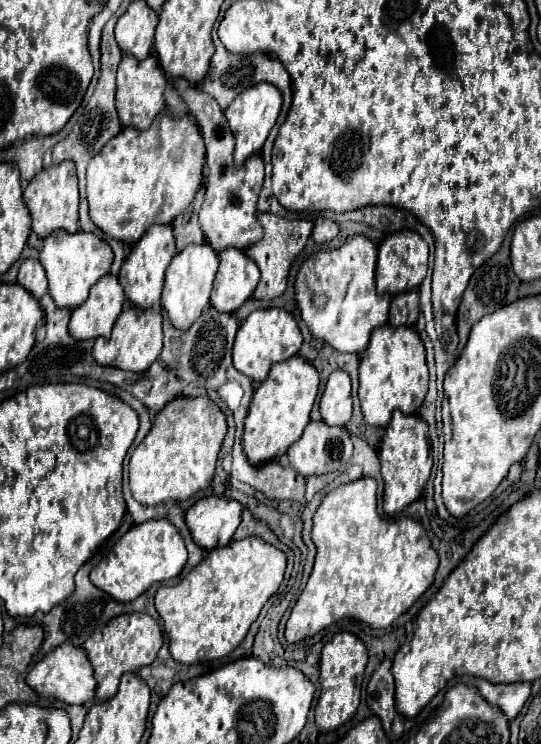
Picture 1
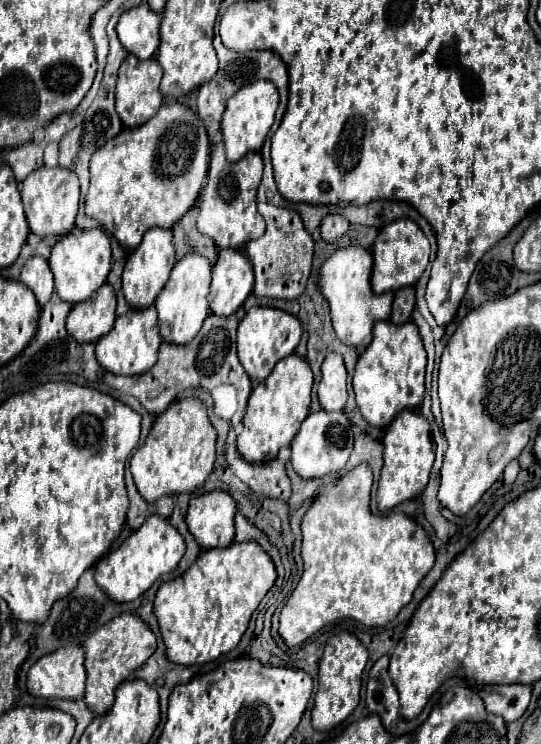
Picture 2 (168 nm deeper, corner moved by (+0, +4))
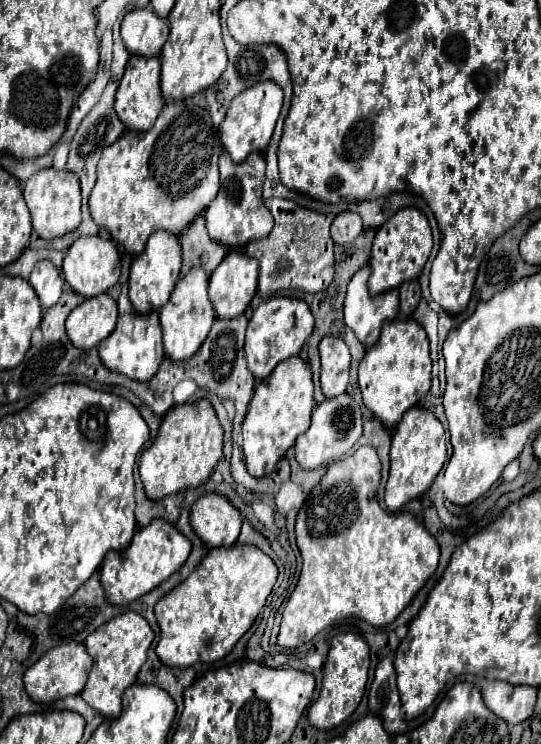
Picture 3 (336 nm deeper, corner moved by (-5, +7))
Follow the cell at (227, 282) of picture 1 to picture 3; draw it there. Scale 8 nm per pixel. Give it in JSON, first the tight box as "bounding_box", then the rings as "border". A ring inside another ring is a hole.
{"bounding_box":[208,251,258,319],"border":[[[232,251],[210,277],[208,299],[218,319],[234,319],[242,315],[256,293],[258,261],[244,253]]]}

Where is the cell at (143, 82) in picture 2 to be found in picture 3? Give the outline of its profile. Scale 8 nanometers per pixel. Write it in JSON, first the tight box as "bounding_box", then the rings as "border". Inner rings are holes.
{"bounding_box":[114,55,164,131],"border":[[[132,55],[126,65],[126,73],[118,85],[116,99],[114,99],[114,109],[120,117],[120,121],[130,131],[146,131],[146,129],[150,129],[150,125],[154,125],[162,107],[164,107],[164,99],[160,93],[160,61],[158,61],[158,57]]]}

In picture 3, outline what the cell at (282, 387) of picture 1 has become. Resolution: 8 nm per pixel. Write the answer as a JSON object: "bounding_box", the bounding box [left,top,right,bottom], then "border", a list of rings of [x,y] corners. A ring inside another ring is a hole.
{"bounding_box":[242,357,314,477],"border":[[[290,357],[278,363],[272,375],[260,381],[254,389],[244,425],[242,425],[242,451],[248,473],[252,477],[266,477],[274,471],[276,463],[296,443],[296,437],[310,427],[310,413],[314,409],[312,371],[300,357]]]}

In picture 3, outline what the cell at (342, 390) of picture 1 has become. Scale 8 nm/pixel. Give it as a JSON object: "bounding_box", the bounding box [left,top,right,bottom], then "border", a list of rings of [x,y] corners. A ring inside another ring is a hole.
{"bounding_box":[318,337,350,397],"border":[[[322,337],[318,351],[322,363],[322,391],[326,397],[336,397],[344,393],[348,385],[350,351],[340,337]]]}

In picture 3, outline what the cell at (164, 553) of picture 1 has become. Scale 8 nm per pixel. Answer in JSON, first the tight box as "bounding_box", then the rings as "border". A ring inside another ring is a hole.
{"bounding_box":[100,519,190,605],"border":[[[154,519],[148,527],[138,529],[130,547],[122,551],[110,551],[102,561],[100,583],[104,587],[106,601],[112,605],[128,605],[134,599],[150,593],[186,563],[190,547],[190,541],[164,519]]]}

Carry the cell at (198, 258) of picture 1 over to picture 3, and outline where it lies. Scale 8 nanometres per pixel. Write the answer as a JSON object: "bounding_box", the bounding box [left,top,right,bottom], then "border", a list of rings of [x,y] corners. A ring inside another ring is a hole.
{"bounding_box":[160,269,216,361],"border":[[[190,269],[190,273],[176,283],[170,301],[160,309],[160,325],[164,329],[164,351],[172,361],[186,361],[194,357],[202,341],[208,337],[216,319],[212,303],[208,301],[208,275],[204,269]]]}

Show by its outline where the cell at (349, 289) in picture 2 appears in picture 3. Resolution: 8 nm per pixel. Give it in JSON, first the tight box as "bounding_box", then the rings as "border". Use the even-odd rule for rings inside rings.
{"bounding_box":[344,265,398,347],"border":[[[364,265],[348,283],[344,301],[344,321],[364,347],[372,347],[378,341],[384,321],[392,321],[398,315],[398,291],[386,291],[378,297],[370,295],[368,277],[370,267]]]}

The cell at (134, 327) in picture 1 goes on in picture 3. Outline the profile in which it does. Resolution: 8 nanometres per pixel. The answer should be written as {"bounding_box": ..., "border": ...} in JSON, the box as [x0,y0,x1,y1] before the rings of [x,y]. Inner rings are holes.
{"bounding_box":[98,311,166,381],"border":[[[152,311],[148,315],[140,315],[140,313],[120,315],[112,335],[98,345],[98,353],[102,363],[110,371],[122,373],[134,381],[150,381],[156,375],[162,359],[166,357],[162,347],[162,327],[158,321],[158,311]]]}

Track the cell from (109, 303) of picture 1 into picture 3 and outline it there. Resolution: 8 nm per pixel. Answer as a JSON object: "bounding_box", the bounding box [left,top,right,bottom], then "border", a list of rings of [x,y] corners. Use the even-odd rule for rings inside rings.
{"bounding_box":[66,295,118,349],"border":[[[110,295],[84,299],[66,319],[66,335],[78,349],[92,349],[116,329],[118,305]]]}

